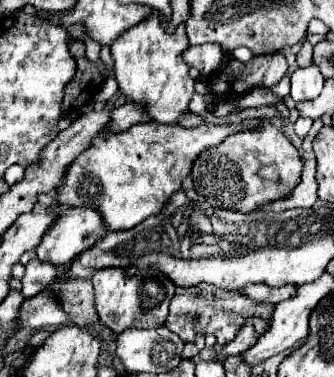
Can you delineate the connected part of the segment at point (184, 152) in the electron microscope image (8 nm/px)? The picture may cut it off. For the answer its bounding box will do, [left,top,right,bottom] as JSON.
[56,119,260,231]

